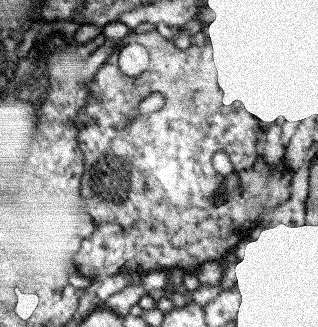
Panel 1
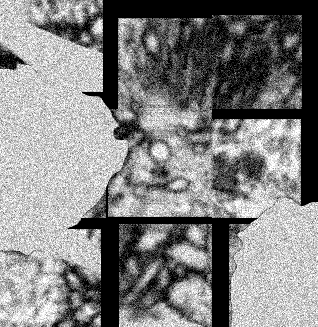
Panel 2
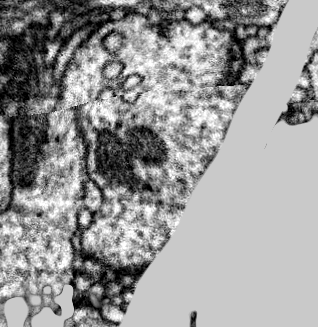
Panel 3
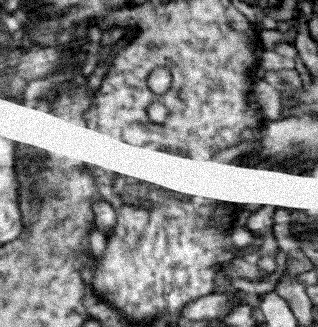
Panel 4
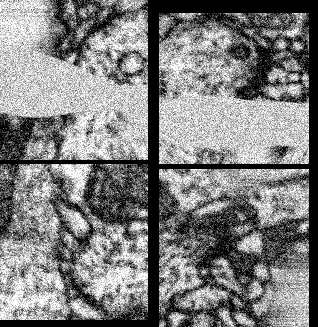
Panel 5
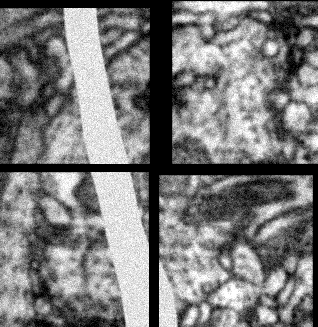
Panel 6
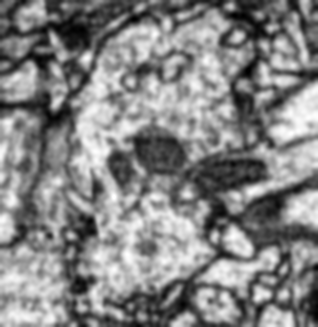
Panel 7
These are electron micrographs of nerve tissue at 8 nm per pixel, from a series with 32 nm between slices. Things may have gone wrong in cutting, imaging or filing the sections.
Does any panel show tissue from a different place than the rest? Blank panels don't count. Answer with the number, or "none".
none

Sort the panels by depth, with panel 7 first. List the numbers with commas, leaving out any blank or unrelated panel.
7, 6, 5, 4, 3, 2, 1

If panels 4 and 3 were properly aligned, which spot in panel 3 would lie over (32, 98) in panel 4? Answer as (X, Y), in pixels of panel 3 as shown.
(0, 100)

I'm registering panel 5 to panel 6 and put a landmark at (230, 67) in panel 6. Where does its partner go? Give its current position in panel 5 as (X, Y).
(188, 67)

